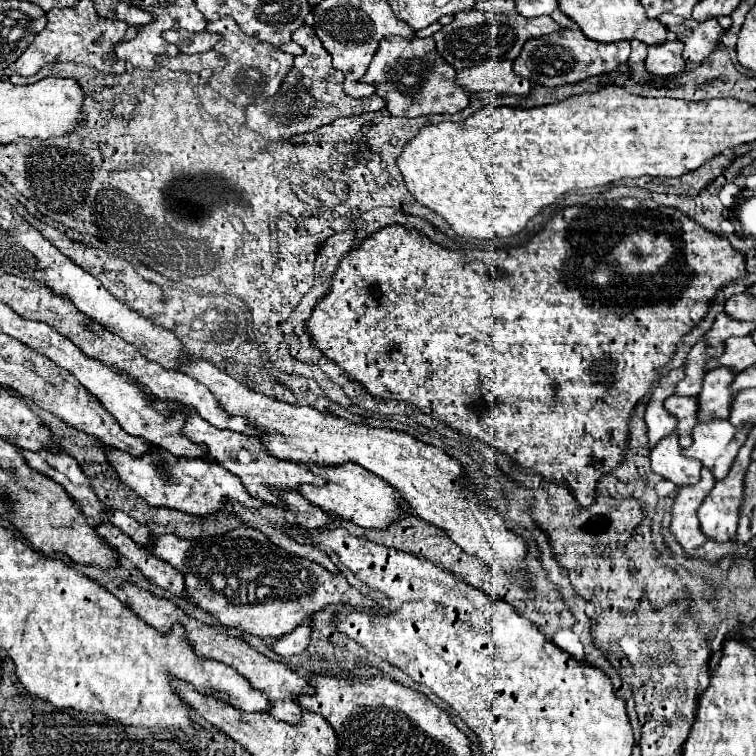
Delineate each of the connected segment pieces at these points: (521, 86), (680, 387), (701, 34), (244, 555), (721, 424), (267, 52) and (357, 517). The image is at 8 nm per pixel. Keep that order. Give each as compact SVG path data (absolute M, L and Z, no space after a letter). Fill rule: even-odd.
M489 60L473 68L465 68L457 72L455 84L465 88L467 92L499 92L499 94L519 94L527 96L531 92L531 84L527 78L517 76L513 72L513 62Z
M703 338L691 348L691 354L685 360L685 380L681 380L675 388L675 394L679 396L693 396L697 394L697 390L701 390L701 378L705 378L707 370L705 364L711 358L719 358L725 352L725 340L711 340L711 338Z
M661 14L657 20L685 44L683 58L687 64L701 64L725 36L725 30L713 18L707 22L693 22L691 18L685 20L673 14Z
M239 526L219 538L181 540L173 534L167 534L153 540L151 552L183 572L191 602L221 620L225 628L241 634L281 638L329 604L379 608L373 598L363 596L349 586L343 574L333 576L323 566L281 550L259 530L247 526Z
M713 420L713 422L699 422L693 428L693 446L685 450L687 456L697 458L709 468L717 480L729 474L731 464L745 444L751 426L733 426L729 420Z
M221 18L217 22L207 24L209 32L221 34L221 40L213 46L213 50L227 58L227 66L219 72L215 72L209 80L209 86L217 90L221 96L225 96L229 102L235 102L237 106L249 106L249 104L261 104L265 98L273 96L283 78L287 76L289 68L293 66L293 56L281 52L275 46L269 46L267 42L257 42L257 38L249 38L233 18Z
M349 462L345 466L307 466L313 474L319 474L325 478L325 486L299 486L297 492L307 498L311 504L329 510L333 514L343 516L345 520L351 520L353 524L361 528L375 528L375 530L387 530L393 522L397 522L405 512L405 500L397 492L397 488L389 486L383 478L377 478L375 474L369 474L369 470ZM397 502L395 510L389 510L387 504L393 506Z

